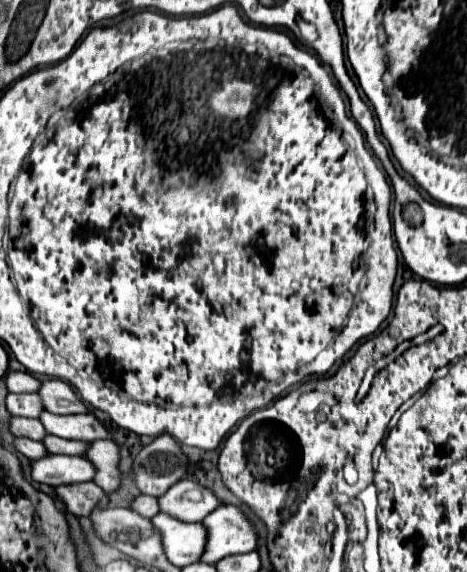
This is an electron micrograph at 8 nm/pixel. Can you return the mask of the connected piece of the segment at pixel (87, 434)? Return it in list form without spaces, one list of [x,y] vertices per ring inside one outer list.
[[[44,411],[40,417],[42,425],[48,433],[58,435],[62,439],[78,439],[78,441],[96,441],[96,439],[112,439],[112,433],[102,425],[94,415],[54,415]]]

